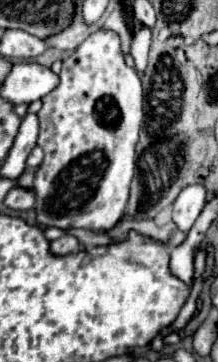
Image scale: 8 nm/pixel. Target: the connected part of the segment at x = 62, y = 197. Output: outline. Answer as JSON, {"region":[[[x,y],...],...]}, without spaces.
{"region":[[[99,28],[97,32],[93,32],[71,56],[67,56],[63,60],[63,68],[59,72],[59,84],[57,88],[53,88],[47,96],[41,98],[43,106],[41,110],[37,112],[39,116],[39,138],[37,138],[37,144],[43,148],[45,152],[45,158],[35,174],[35,212],[37,212],[37,222],[41,226],[57,226],[57,228],[85,228],[85,230],[91,230],[91,232],[107,232],[111,230],[119,220],[121,216],[125,214],[125,206],[127,206],[127,198],[129,198],[129,186],[131,186],[131,180],[133,180],[133,174],[135,174],[135,146],[139,142],[139,128],[141,128],[141,122],[143,122],[143,88],[141,88],[141,78],[137,74],[135,68],[127,66],[125,64],[125,54],[121,50],[121,38],[117,32],[113,30],[105,30],[105,28]]]}

